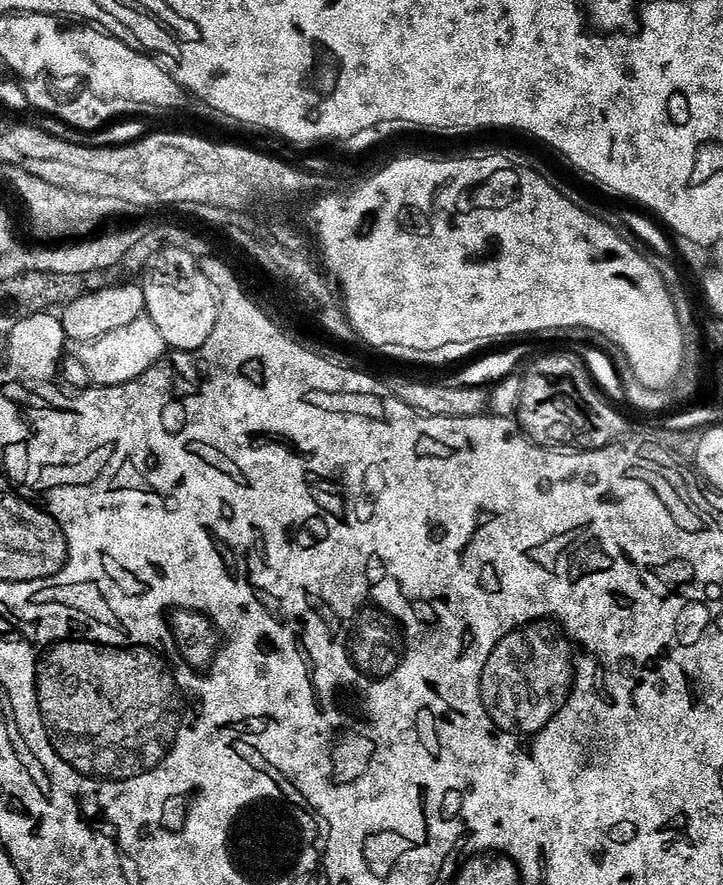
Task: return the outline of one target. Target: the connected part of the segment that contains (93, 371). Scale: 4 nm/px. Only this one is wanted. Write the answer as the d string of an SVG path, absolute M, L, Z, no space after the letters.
M143 318L96 341L79 345L78 357L85 364L93 385L113 388L134 382L146 374L146 370L150 370L150 366L158 363L168 351L169 346L158 331L158 326L154 326L152 320Z

